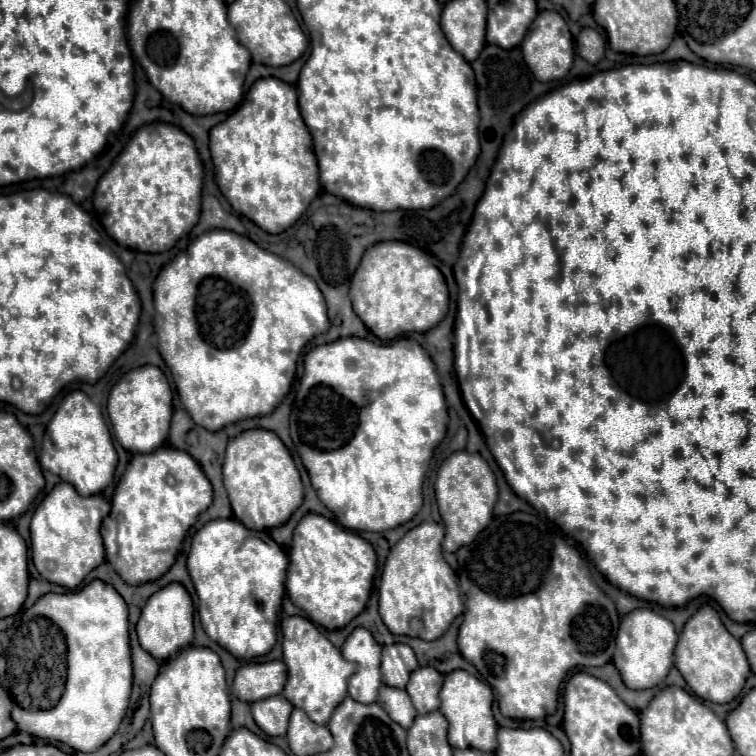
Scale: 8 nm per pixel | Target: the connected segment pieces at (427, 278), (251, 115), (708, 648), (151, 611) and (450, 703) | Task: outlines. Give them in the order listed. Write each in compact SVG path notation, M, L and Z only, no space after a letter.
M378 242L370 246L350 282L354 312L382 342L408 332L428 332L448 312L448 288L432 256L406 242Z
M260 78L248 90L244 102L224 122L210 130L210 152L216 168L216 182L230 206L270 234L290 228L320 192L318 160L308 126L298 108L298 94L292 84L280 78Z
M708 604L700 606L698 612L684 624L674 650L674 662L696 696L718 704L732 702L742 692L746 678L750 676L750 664L742 652L740 640L724 628L718 612Z
M170 582L168 586L152 594L142 608L136 632L140 638L140 646L160 662L168 660L170 656L174 656L174 652L190 644L194 636L194 604L186 588L180 582Z
M454 670L446 674L444 686L440 690L440 712L448 720L448 740L452 748L476 748L482 752L494 752L498 746L496 730L498 724L492 716L492 688L466 670Z

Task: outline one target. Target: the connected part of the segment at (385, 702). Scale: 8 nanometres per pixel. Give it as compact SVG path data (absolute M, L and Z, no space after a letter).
M382 686L380 696L378 696L378 704L382 704L382 708L386 708L388 716L394 722L402 724L402 728L410 728L416 712L414 712L414 706L410 704L410 696L406 690Z

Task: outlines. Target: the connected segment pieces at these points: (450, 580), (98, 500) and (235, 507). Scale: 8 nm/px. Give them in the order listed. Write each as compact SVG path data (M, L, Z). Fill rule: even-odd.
M426 522L416 528L412 528L392 550L390 556L386 558L384 572L382 572L382 584L380 584L380 616L386 624L386 628L392 634L406 634L406 636L418 636L422 640L436 640L440 638L452 620L462 614L464 602L458 592L458 577L454 570L448 566L448 562L442 556L442 538L444 538L444 528L442 524L436 522ZM418 618L422 622L422 628L414 628L412 620Z
M60 482L38 504L30 522L32 562L40 576L52 584L74 590L80 582L104 562L104 546L100 538L100 522L110 512L110 502L100 496L82 498L72 484Z
M262 428L244 430L228 442L224 456L224 488L228 492L234 516L250 530L282 526L302 504L304 488L296 464L282 440Z

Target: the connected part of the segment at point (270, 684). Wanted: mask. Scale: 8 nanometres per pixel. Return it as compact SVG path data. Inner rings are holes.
M282 660L250 662L236 670L232 694L242 702L262 700L280 694L286 682L286 664Z

